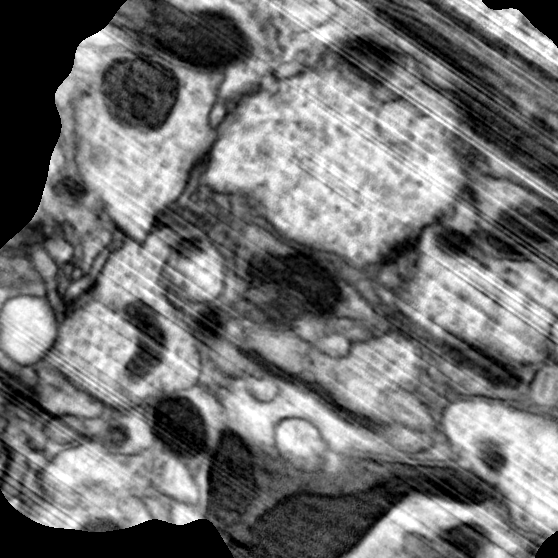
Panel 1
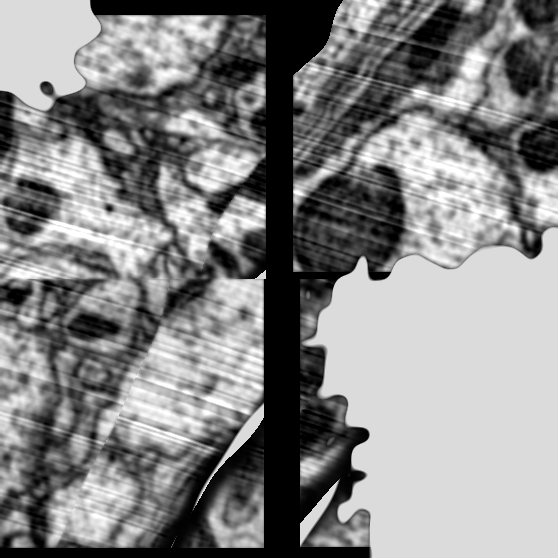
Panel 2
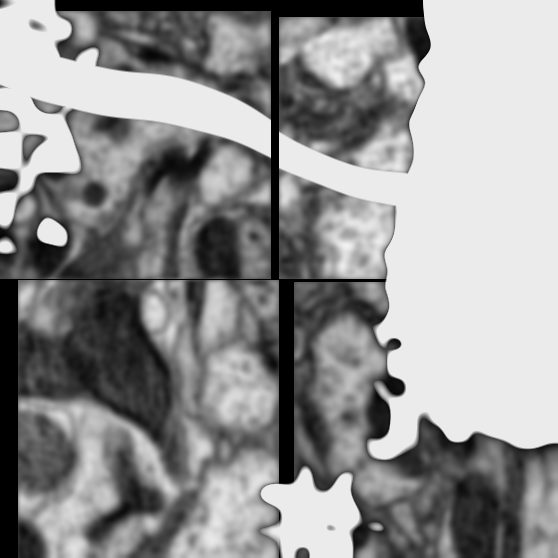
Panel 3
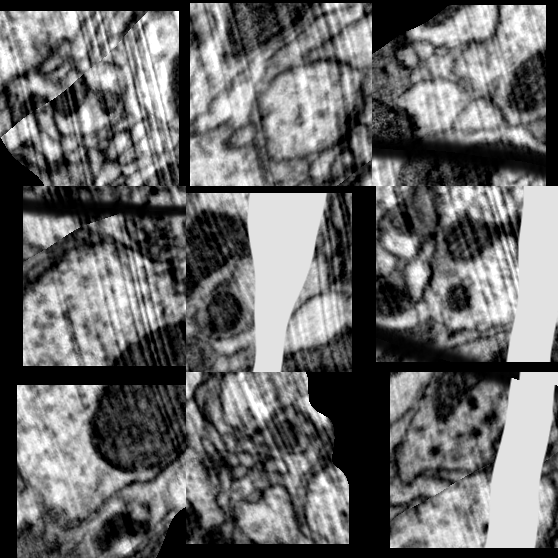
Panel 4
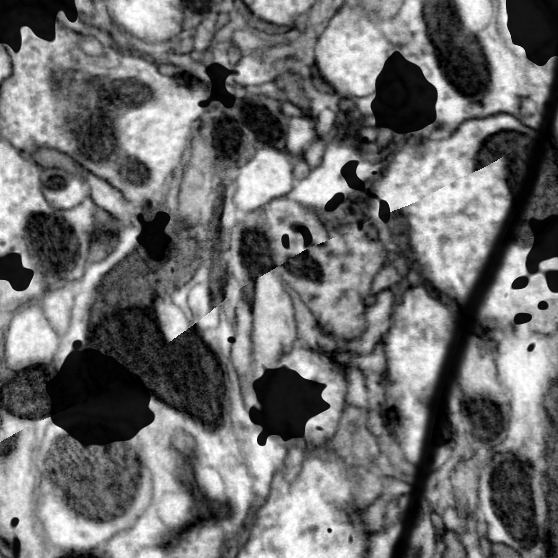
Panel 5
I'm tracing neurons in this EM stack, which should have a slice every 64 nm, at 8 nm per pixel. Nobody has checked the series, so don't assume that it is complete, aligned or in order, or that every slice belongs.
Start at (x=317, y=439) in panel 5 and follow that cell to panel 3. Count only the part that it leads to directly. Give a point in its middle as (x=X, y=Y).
(x=242, y=385)

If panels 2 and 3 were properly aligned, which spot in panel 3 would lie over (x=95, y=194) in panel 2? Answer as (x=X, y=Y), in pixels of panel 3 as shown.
(x=312, y=50)

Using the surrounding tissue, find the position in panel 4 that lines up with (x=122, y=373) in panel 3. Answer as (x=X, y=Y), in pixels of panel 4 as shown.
(x=442, y=176)

